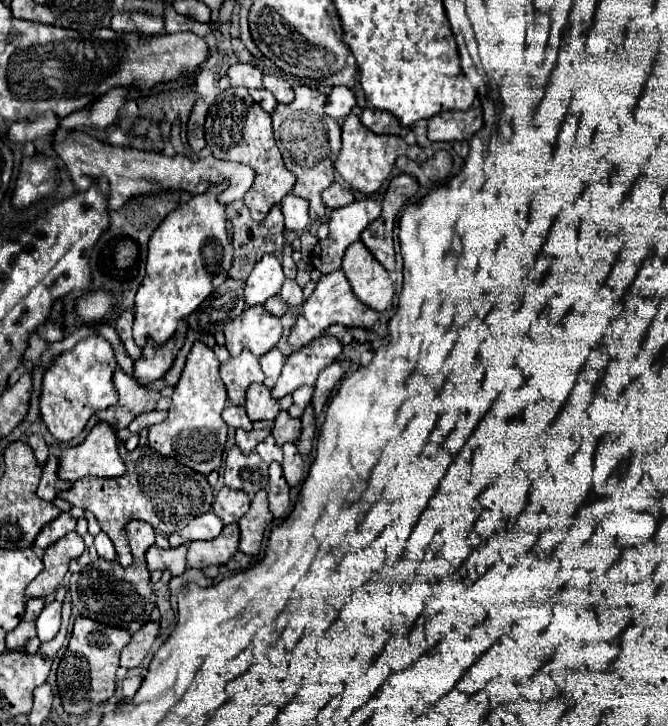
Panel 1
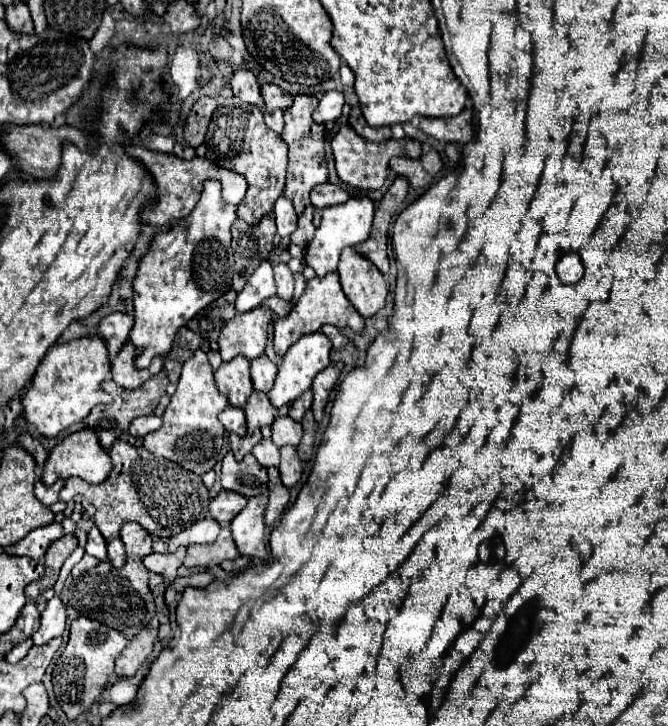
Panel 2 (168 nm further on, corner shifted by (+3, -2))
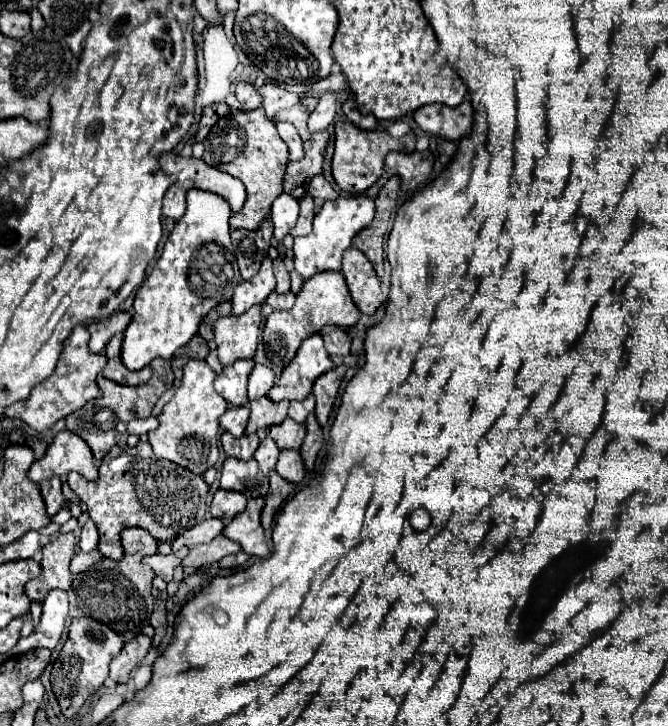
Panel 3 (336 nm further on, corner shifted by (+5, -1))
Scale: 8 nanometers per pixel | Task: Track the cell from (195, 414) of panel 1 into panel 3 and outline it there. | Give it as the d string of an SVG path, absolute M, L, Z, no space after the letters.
M189 361L183 369L181 387L157 417L159 427L149 433L149 443L157 457L183 465L199 475L203 475L219 459L219 417L227 411L227 401L213 389L213 379L215 373L205 361Z

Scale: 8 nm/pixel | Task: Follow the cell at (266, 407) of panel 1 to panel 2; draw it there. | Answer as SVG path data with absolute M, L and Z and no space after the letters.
M257 390L249 396L243 410L245 410L245 416L247 416L249 434L255 432L257 428L265 426L265 424L271 424L279 416L279 410L269 402L267 394L261 394Z

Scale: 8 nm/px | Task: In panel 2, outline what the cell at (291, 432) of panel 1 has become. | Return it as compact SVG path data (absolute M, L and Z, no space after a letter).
M279 416L275 422L273 422L273 444L277 448L285 446L285 444L291 444L291 446L297 446L299 440L301 440L301 424L291 420L289 416Z

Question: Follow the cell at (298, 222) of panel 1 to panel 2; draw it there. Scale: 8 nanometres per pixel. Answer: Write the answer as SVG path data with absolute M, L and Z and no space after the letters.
M283 196L275 202L275 216L277 216L277 234L281 238L287 238L297 228L297 212L293 208L293 202L285 200Z

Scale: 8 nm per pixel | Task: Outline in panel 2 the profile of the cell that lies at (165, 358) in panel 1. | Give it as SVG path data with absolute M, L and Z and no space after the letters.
M129 342L129 344L125 344L125 346L121 348L121 352L117 354L117 360L115 360L113 366L111 366L111 376L113 376L113 380L115 380L119 386L129 388L129 390L139 388L143 382L147 382L153 374L157 374L157 372L161 370L161 366L153 366L153 364L151 364L149 368L145 368L145 370L139 370L139 368L135 366L135 356L137 356L135 346Z

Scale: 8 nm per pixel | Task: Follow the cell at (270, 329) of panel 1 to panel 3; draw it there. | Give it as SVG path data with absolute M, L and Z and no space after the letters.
M251 307L251 311L235 317L219 317L213 323L213 337L217 343L217 353L221 365L233 365L237 359L251 359L257 349L257 337L261 329L261 309Z

